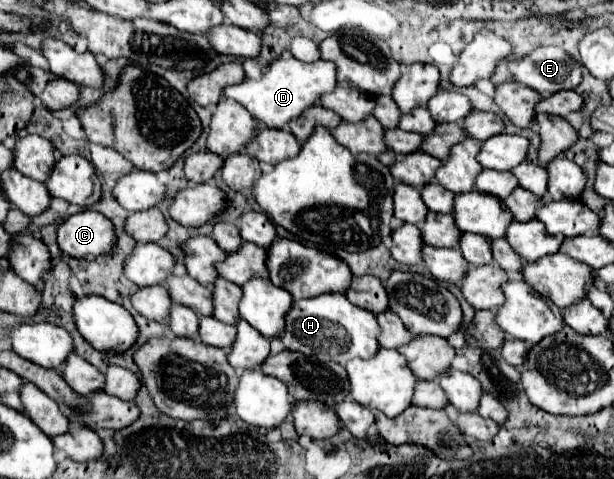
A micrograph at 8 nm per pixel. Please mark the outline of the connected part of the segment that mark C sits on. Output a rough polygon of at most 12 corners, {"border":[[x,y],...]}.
{"border":[[95,210],[57,228],[61,252],[73,258],[109,252],[113,224]]}

